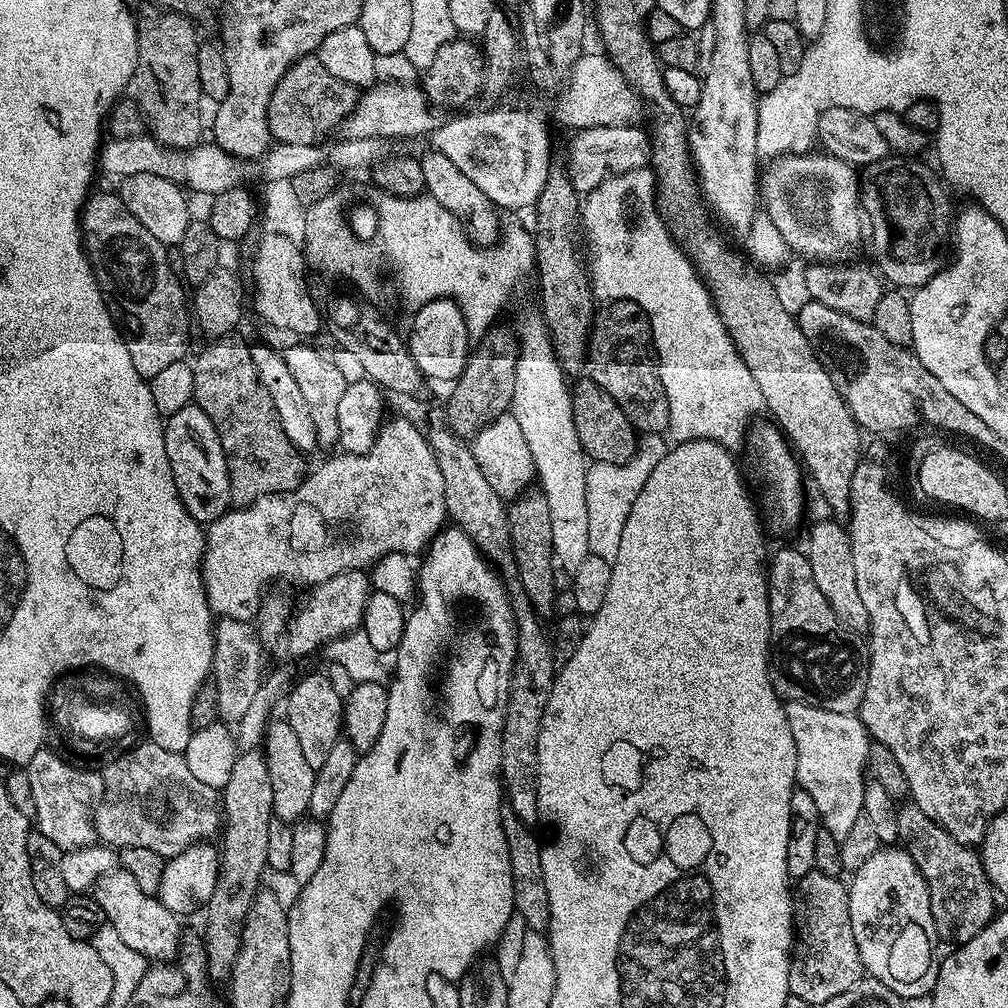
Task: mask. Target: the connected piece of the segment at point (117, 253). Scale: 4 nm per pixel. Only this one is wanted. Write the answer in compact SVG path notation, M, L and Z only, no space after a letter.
M93 191L89 195L84 201L84 211L80 214L80 231L84 250L92 263L92 272L100 284L100 291L114 305L119 323L126 333L134 370L138 370L138 374L150 382L154 374L159 374L165 366L171 366L173 362L185 359L189 355L187 352L190 300L189 297L188 300L184 297L185 285L177 269L175 272L168 261L169 249L162 242L158 242L158 238L154 238L154 234L150 234L150 230L146 230L146 226L142 226L142 222L134 218L134 214L130 214L130 210L126 210L126 202L122 202L122 198L115 191Z

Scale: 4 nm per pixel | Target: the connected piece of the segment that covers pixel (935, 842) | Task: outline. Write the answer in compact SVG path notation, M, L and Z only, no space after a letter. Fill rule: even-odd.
M911 802L900 808L898 834L899 843L910 854L910 858L914 858L922 878L926 878L928 883L930 914L934 914L937 937L956 940L952 942L957 945L970 942L970 938L981 932L998 911L997 897L988 883L979 851L967 844L959 844L945 828L926 818L926 814Z

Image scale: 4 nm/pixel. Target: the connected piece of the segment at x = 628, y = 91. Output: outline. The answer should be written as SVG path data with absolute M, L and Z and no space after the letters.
M584 50L568 72L565 87L556 100L556 116L571 130L598 126L632 126L640 116L641 96L628 85L607 55Z

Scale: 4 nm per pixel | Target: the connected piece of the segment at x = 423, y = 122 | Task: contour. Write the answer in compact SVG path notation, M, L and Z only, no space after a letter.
M377 82L371 88L363 89L352 113L340 123L338 132L345 140L388 136L427 137L438 131L445 121L445 113L428 103L428 97L419 83Z

